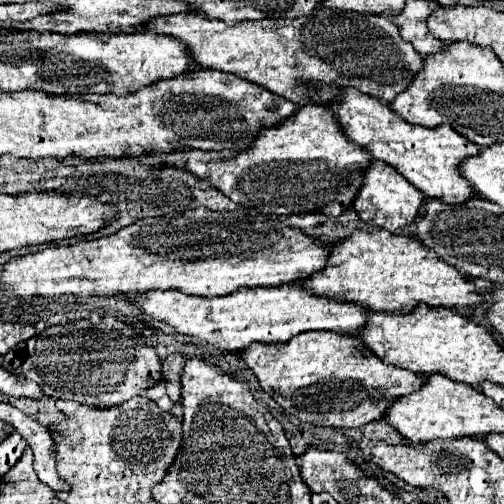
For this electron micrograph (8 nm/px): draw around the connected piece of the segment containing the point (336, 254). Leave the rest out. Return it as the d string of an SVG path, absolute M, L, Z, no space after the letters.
M385 229L355 231L331 249L327 267L301 283L317 295L331 299L357 301L373 311L409 313L421 303L427 307L475 307L483 303L471 277L447 265L435 251L427 249L419 239L393 235Z

